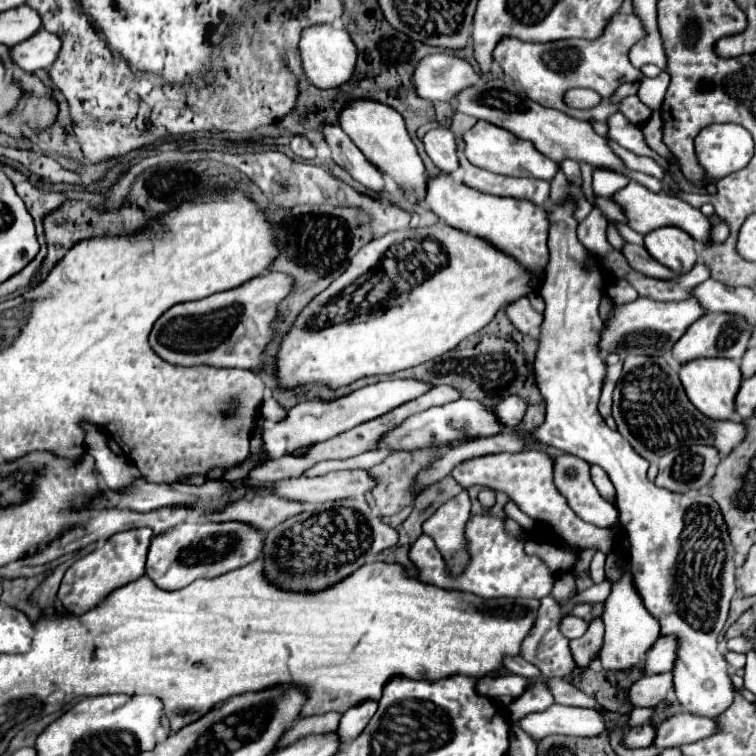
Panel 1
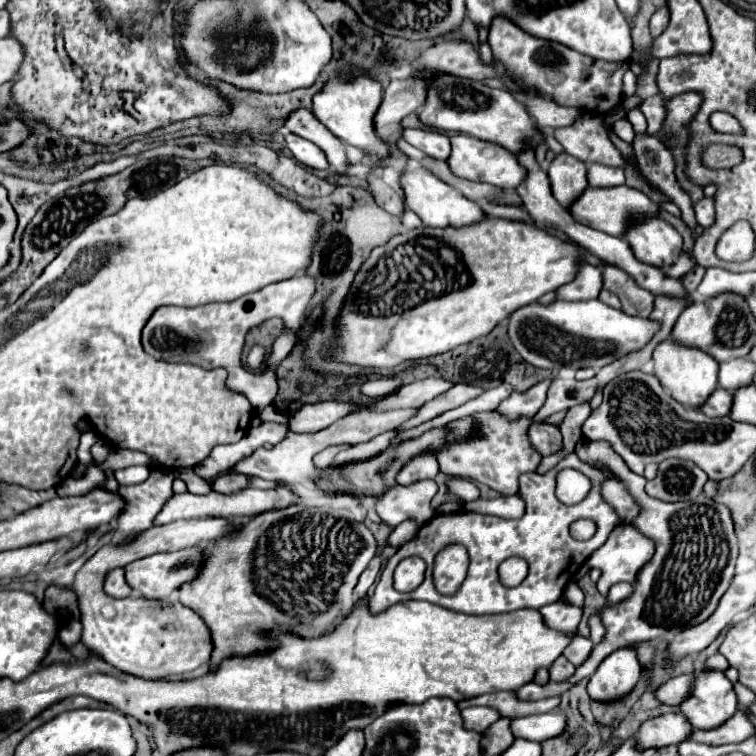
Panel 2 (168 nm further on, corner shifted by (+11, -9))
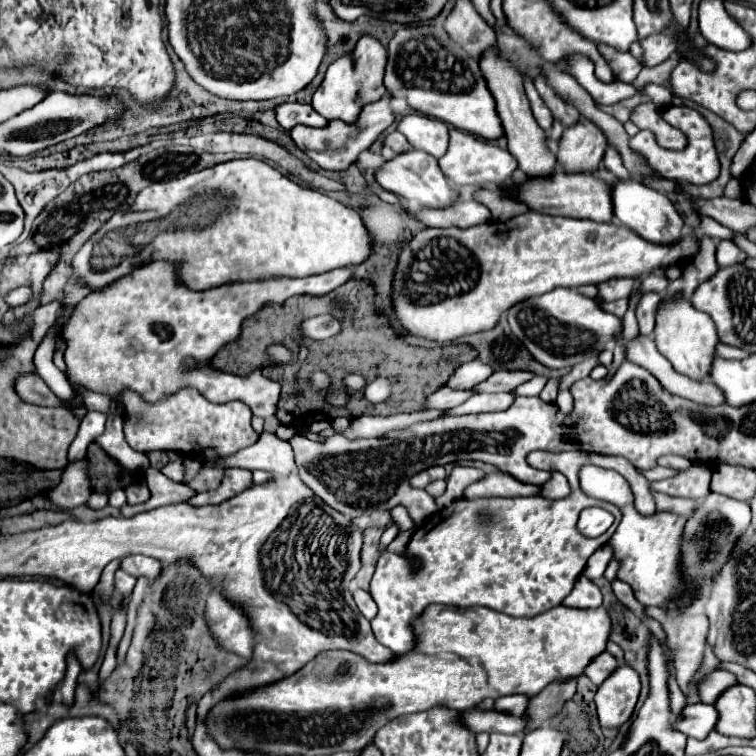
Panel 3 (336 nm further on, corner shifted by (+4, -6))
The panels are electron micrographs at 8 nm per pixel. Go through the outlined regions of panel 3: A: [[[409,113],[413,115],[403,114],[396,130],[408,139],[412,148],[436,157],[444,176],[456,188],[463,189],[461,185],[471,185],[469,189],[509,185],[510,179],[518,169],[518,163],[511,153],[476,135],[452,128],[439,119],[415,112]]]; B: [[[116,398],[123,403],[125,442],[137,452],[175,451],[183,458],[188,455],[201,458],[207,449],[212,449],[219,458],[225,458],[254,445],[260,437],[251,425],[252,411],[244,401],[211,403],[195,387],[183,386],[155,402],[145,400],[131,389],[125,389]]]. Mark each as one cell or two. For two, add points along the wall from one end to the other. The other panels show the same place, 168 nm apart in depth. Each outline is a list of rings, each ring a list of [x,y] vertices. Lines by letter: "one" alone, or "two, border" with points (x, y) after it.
A: two, border (451, 127), (448, 130), (448, 146), (438, 159)
B: one

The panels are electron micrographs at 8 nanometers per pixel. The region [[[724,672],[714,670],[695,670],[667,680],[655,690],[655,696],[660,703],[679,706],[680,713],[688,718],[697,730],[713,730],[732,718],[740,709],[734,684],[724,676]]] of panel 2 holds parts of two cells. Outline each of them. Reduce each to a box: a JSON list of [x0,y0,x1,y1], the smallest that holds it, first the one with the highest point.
[[679,670,740,729],[655,670,697,706]]

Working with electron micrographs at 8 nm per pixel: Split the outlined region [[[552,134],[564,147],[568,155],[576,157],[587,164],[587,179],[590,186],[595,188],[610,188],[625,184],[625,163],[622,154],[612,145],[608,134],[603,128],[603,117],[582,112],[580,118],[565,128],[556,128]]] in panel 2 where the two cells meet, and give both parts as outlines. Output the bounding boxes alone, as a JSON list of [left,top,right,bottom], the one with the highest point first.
[[552,112,625,168],[587,163,625,188]]

